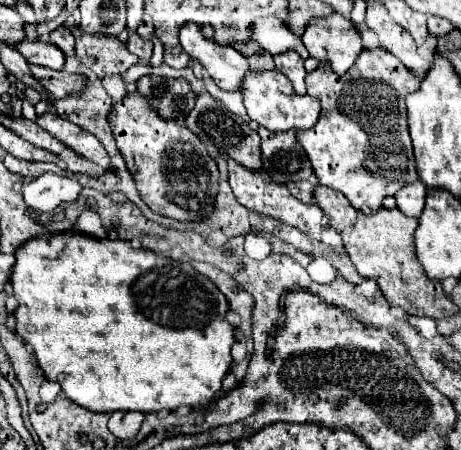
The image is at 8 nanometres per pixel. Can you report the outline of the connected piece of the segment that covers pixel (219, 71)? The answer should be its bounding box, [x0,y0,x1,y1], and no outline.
[180,23,248,90]

